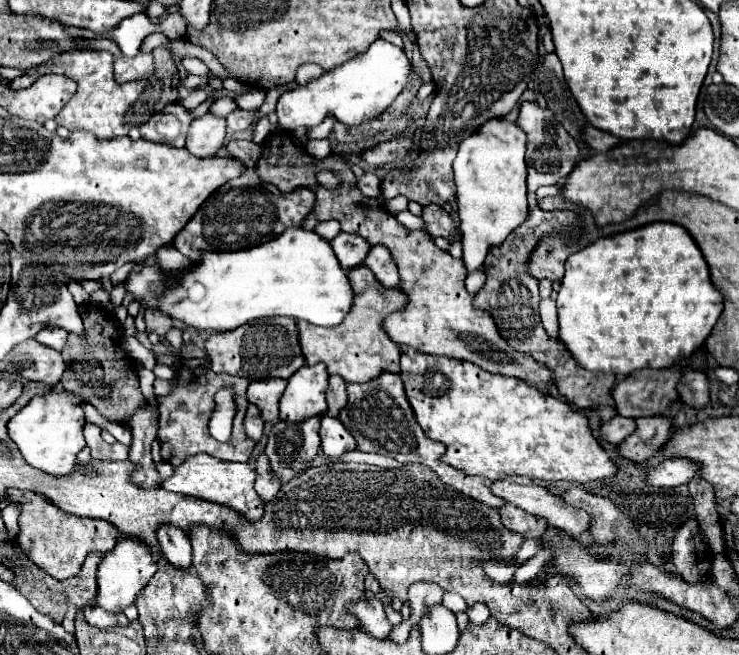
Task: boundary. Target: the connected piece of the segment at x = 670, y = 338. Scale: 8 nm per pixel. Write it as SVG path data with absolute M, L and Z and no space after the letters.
M652 222L644 227L598 239L576 251L566 261L566 275L558 291L558 339L574 355L576 363L590 371L628 375L636 369L664 369L690 357L712 331L722 297L714 289L708 265L690 233L670 222Z

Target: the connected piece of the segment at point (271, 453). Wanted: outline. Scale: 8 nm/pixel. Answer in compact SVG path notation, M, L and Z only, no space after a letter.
M312 417L300 423L286 423L278 421L272 425L268 433L268 445L266 445L266 455L270 459L270 473L280 479L282 485L286 485L290 479L302 475L302 471L310 469L310 463L318 457L320 451L320 417Z

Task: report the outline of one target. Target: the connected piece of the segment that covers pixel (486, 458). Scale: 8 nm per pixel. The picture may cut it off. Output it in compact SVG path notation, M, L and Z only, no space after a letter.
M416 349L402 351L400 377L404 381L406 397L426 437L446 445L442 463L466 475L480 475L490 481L506 479L512 475L524 475L540 481L588 483L616 473L616 467L608 453L592 437L588 429L588 419L574 411L568 403L542 393L538 387L528 385L526 381L504 375L492 375L470 361L434 357Z

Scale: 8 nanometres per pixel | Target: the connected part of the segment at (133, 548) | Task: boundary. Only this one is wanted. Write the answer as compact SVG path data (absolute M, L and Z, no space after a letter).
M128 541L128 543L116 543L112 551L108 551L98 565L98 591L96 591L96 605L112 615L124 613L124 609L134 603L142 587L150 581L150 577L156 573L156 559L150 553L150 549L140 541Z

